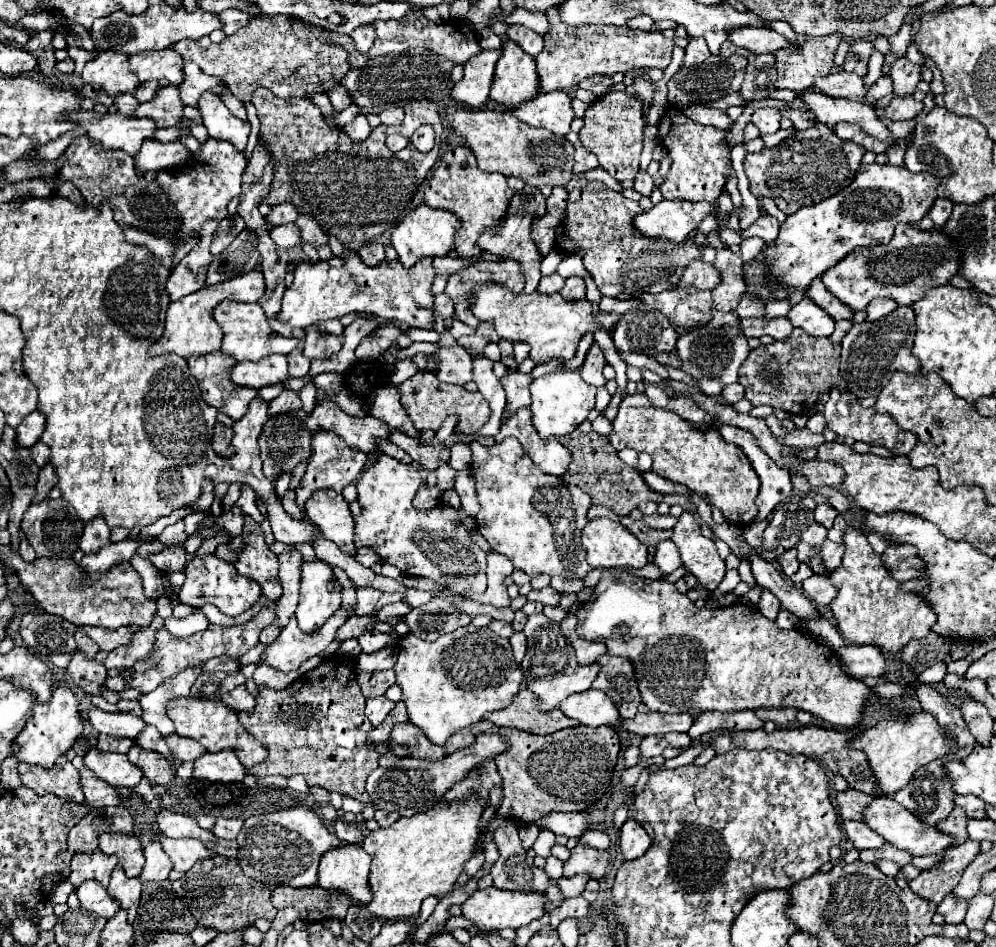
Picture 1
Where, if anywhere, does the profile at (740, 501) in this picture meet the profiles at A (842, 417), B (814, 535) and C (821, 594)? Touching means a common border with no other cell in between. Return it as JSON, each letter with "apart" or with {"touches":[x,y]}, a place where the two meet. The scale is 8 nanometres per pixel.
{"A":"apart","B":"apart","C":"apart"}

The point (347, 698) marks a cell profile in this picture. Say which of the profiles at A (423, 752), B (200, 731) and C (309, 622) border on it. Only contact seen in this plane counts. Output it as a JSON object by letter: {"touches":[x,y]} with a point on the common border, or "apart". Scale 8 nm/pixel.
{"A":{"touches":[401,744]},"B":{"touches":[255,740]},"C":"apart"}

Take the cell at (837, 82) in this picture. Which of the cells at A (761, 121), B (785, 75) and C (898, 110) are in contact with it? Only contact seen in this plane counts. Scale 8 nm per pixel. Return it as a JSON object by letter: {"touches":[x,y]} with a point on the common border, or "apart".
{"A":"apart","B":{"touches":[816,76]},"C":"apart"}

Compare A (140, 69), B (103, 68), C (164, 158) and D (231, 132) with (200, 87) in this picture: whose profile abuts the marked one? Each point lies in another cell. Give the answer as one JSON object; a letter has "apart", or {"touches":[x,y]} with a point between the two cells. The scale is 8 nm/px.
{"A":{"touches":[183,73]},"B":"apart","C":"apart","D":{"touches":[203,95]}}

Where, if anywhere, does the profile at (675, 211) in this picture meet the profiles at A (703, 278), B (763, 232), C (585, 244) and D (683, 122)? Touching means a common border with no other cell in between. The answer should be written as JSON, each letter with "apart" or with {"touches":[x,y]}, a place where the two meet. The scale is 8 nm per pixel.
{"A":"apart","B":"apart","C":{"touches":[650,236]},"D":{"touches":[695,201]}}

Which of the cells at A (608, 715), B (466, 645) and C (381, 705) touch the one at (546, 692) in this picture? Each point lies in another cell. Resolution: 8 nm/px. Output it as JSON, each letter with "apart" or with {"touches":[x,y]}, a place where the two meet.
{"A":{"touches":[573,694]},"B":{"touches":[522,673]},"C":"apart"}

